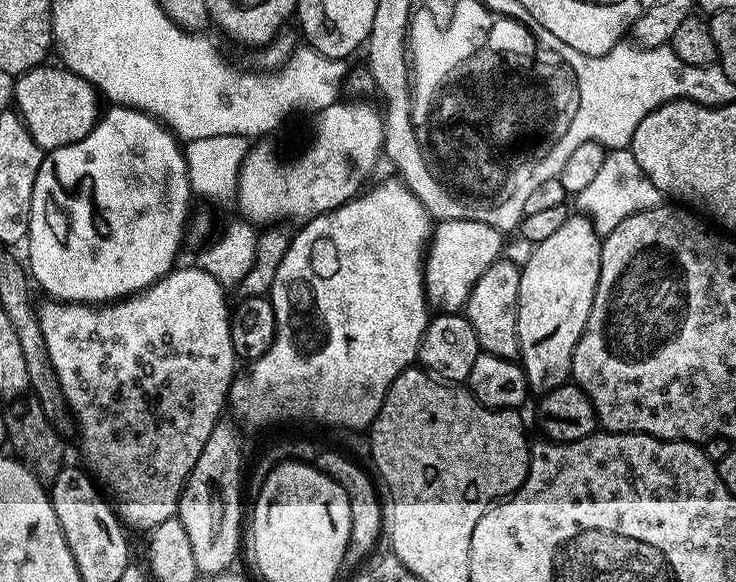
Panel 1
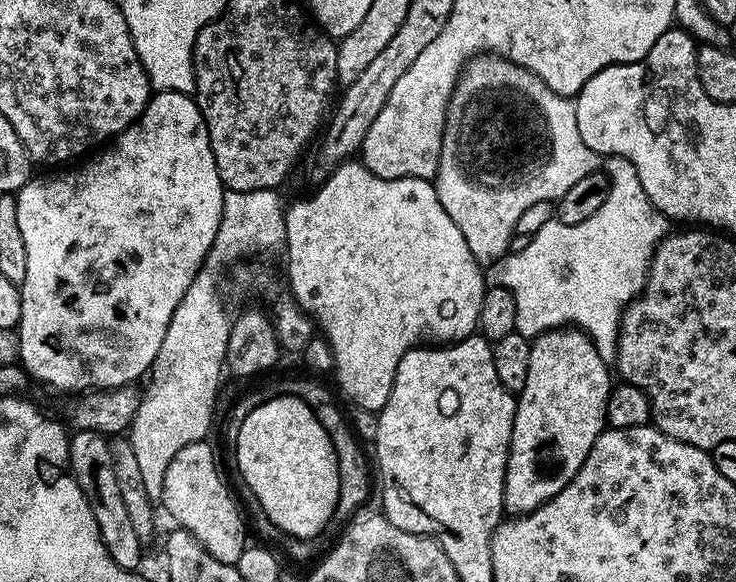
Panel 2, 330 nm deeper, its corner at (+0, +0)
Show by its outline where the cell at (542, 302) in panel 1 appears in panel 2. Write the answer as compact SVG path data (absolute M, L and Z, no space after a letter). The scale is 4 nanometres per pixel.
M552 328L532 340L530 375L526 377L526 386L518 393L506 462L504 511L509 517L538 510L538 506L550 502L558 490L566 490L570 478L582 470L582 462L586 462L594 442L608 424L608 395L614 387L614 376L612 380L611 375L609 361L598 354L592 339L578 328Z

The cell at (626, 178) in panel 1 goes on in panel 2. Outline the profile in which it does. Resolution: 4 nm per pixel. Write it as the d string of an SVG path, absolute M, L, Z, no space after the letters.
M609 156L606 164L606 202L602 202L592 217L586 218L586 222L578 222L578 226L566 226L554 218L531 236L532 241L526 250L507 253L487 265L486 280L491 287L505 288L514 294L514 303L518 306L518 334L535 338L552 328L578 328L592 339L598 354L612 362L616 359L616 343L624 308L644 289L652 255L669 231L670 224L652 205L650 198L646 198L646 190L642 190L642 182L638 182L638 174L625 156Z

